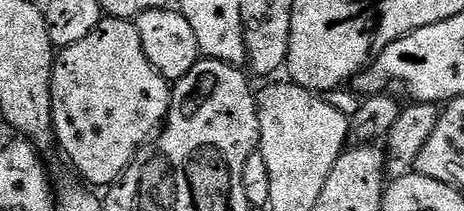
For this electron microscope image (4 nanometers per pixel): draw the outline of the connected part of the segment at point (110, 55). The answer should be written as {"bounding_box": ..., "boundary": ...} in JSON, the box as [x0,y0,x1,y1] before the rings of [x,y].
{"bounding_box":[52,17,172,189],"boundary":[[[111,17],[101,18],[100,24],[88,36],[82,37],[82,41],[74,41],[74,45],[63,48],[55,56],[52,65],[54,139],[57,144],[60,142],[65,157],[81,175],[79,178],[93,188],[107,189],[117,183],[122,172],[140,152],[140,148],[157,134],[158,128],[167,120],[171,103],[172,87],[169,80],[164,79],[162,73],[154,69],[154,65],[150,65],[146,49],[142,49],[142,37],[138,37],[135,22]]]}

